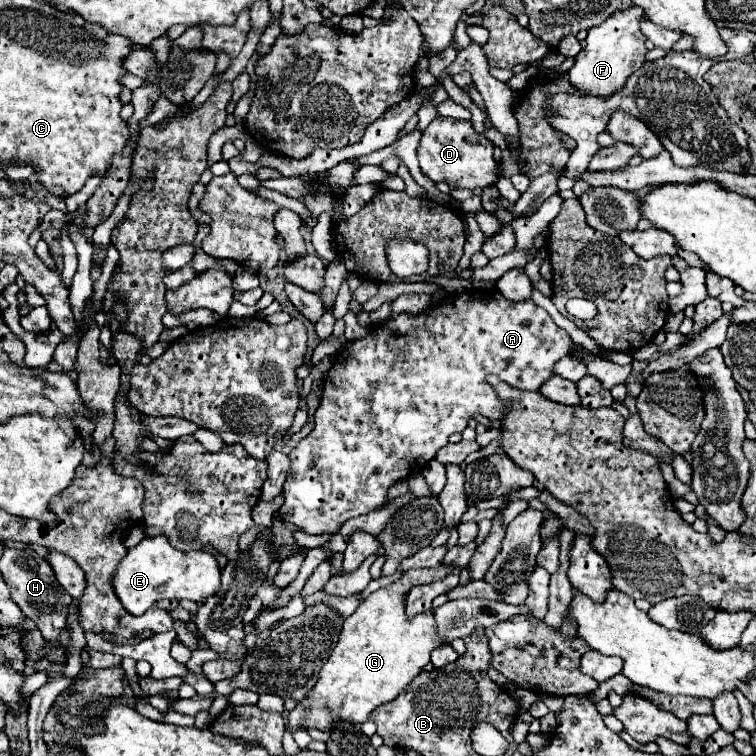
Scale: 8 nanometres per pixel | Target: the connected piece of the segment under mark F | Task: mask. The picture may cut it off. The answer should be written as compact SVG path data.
M632 4L626 12L614 12L602 24L588 30L586 46L580 50L574 68L568 72L570 82L590 96L610 96L618 92L642 64L646 62L646 36L640 30L640 22L646 18L646 12Z

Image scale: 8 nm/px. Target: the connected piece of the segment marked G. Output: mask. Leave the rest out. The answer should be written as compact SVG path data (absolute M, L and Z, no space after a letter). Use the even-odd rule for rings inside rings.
M446 566L408 570L404 572L402 580L372 592L358 606L358 610L346 618L340 640L322 666L316 686L288 714L288 726L284 732L286 754L296 754L300 750L292 738L294 730L318 728L330 732L330 728L334 728L338 722L362 724L376 706L394 700L406 688L406 684L418 676L418 672L430 662L430 652L444 644L444 640L434 632L432 612L424 612L412 620L406 620L404 598L412 586L442 580L448 572L450 568Z

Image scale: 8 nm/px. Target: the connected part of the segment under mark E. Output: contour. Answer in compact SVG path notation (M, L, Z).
M146 536L136 548L128 550L128 554L118 564L118 572L114 574L114 592L120 598L122 606L134 616L144 614L152 604L166 598L178 601L187 599L202 602L202 600L214 596L214 592L218 592L218 588L220 588L220 566L216 562L216 558L212 554L202 552L202 550L180 552L174 546L170 546L166 536L156 536L156 538Z

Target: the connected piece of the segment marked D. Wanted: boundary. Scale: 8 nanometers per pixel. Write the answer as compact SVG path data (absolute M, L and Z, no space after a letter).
M438 116L430 122L430 126L422 132L418 146L418 160L422 172L432 182L446 182L452 190L456 188L486 188L498 180L498 164L494 160L494 144L478 134L468 120L444 118Z

